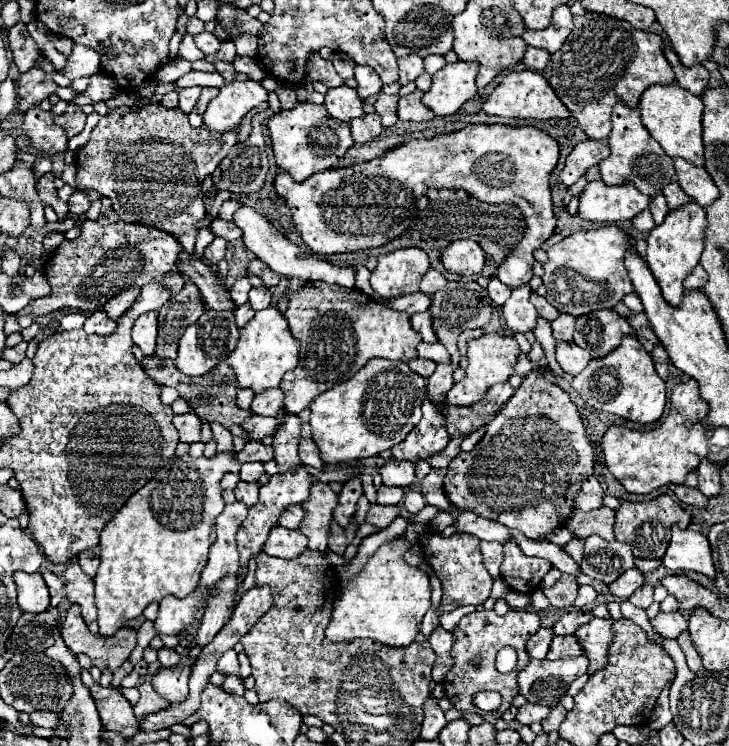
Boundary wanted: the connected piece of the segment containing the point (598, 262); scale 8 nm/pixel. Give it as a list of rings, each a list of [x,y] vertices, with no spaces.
[[[612,224],[570,234],[546,252],[548,262],[544,264],[542,280],[548,288],[548,302],[552,302],[556,310],[572,316],[584,316],[602,308],[614,308],[626,294],[634,292],[628,270],[624,268],[624,256],[630,248],[632,240],[628,232]]]

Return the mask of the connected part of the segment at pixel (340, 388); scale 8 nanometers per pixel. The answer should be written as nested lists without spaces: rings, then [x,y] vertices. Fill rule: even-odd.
[[[374,358],[348,382],[338,384],[332,390],[326,390],[324,394],[316,396],[316,400],[312,400],[310,404],[310,426],[312,426],[312,440],[318,444],[324,464],[348,464],[354,460],[378,456],[382,450],[400,444],[422,418],[420,406],[424,394],[426,394],[426,380],[414,374],[408,368],[408,364],[398,360],[394,362]]]

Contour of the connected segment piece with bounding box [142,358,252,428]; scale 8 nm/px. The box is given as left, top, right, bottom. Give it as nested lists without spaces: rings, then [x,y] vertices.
[[[144,358],[142,366],[146,370],[148,376],[152,376],[152,380],[160,386],[172,386],[180,392],[180,396],[190,402],[192,412],[198,418],[204,418],[208,422],[220,422],[222,426],[230,428],[232,424],[240,424],[244,418],[252,416],[246,410],[240,410],[236,406],[236,376],[232,372],[232,368],[226,362],[220,362],[212,372],[204,374],[204,376],[184,376],[172,362],[168,364],[160,364],[156,358]]]

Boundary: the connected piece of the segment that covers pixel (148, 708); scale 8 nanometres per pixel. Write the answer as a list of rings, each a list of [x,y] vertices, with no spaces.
[[[148,680],[142,682],[142,686],[140,686],[140,702],[134,706],[134,714],[136,714],[138,720],[142,720],[144,716],[148,716],[152,712],[164,710],[168,706],[170,706],[170,702],[166,702],[162,696],[158,696],[158,692],[152,688],[152,684]]]

